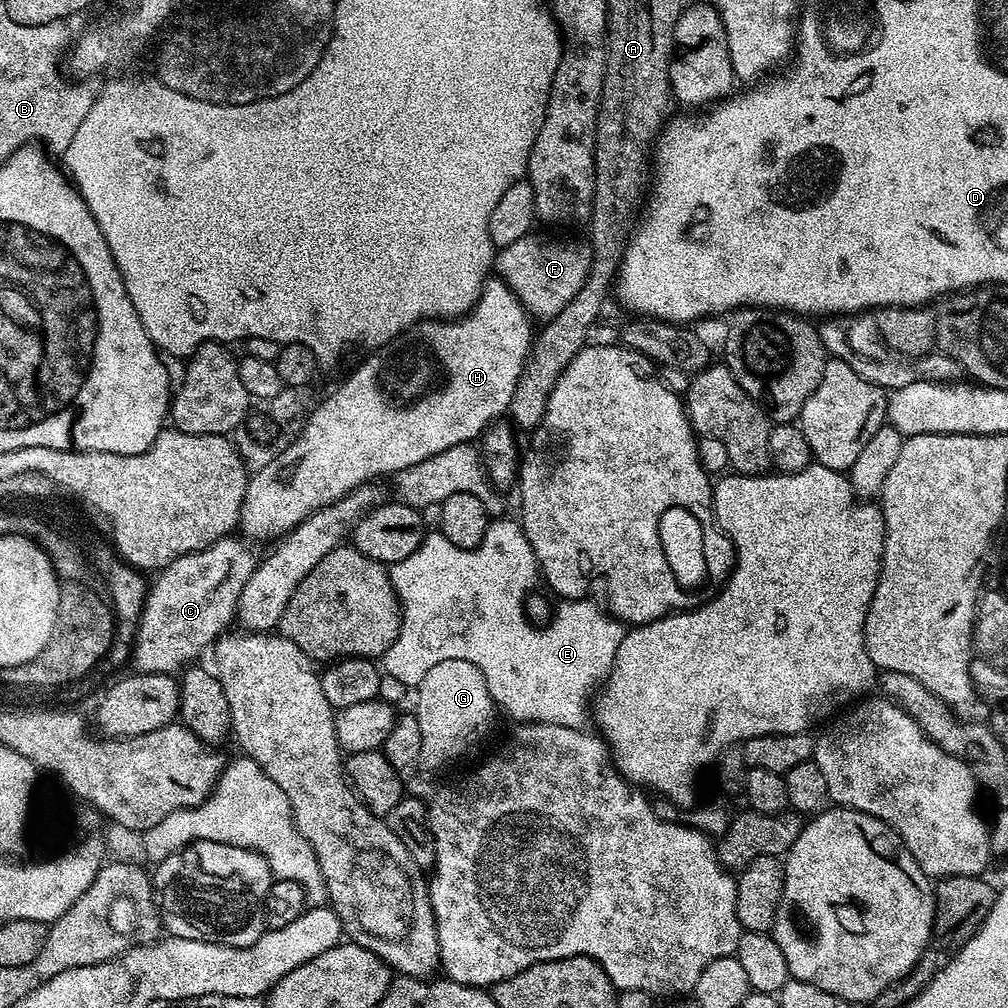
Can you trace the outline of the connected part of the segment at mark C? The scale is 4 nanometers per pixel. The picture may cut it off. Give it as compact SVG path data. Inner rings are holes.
M229 534L224 539L214 542L197 552L180 556L159 573L155 581L151 581L148 590L148 600L144 604L144 612L140 615L140 625L136 628L136 638L132 641L130 664L137 673L167 672L176 674L185 666L191 665L195 656L211 649L221 636L229 631L230 625L236 620L236 607L246 582L254 574L258 556L252 553L253 545L247 539L235 540L235 535Z

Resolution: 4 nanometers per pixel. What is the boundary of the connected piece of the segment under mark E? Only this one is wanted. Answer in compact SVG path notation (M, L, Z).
M493 519L488 525L482 542L473 548L459 548L458 546L454 546L454 542L447 540L438 530L429 531L425 535L423 542L418 546L418 550L414 550L414 554L410 554L410 558L402 558L402 562L391 565L390 575L392 585L396 591L396 595L400 597L400 629L398 630L398 638L394 638L394 646L390 646L390 650L384 652L382 657L383 671L387 675L389 672L398 683L409 686L409 688L414 688L422 682L422 678L426 674L426 670L430 670L430 666L438 666L438 662L446 662L450 658L465 660L474 666L478 666L478 670L482 670L482 678L486 678L486 686L490 690L490 698L495 702L497 709L503 715L505 712L510 719L520 720L516 722L523 722L524 724L553 724L554 726L583 729L587 725L584 723L587 720L589 723L590 720L590 701L593 699L592 691L599 684L601 687L608 677L612 675L612 664L616 661L616 651L624 637L626 631L625 625L617 620L611 612L601 607L601 605L600 609L592 601L592 598L581 598L578 600L565 599L560 604L557 603L555 605L552 619L547 624L543 626L533 624L529 613L526 611L526 601L529 599L528 591L535 586L536 580L538 584L536 555L526 538L523 524L520 523L519 519L510 519Z

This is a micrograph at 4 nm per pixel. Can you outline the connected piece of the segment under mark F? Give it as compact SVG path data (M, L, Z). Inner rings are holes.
M526 232L522 238L509 241L508 245L495 253L493 267L497 277L506 281L523 302L529 315L537 321L547 322L556 317L570 299L578 294L589 277L592 262L593 246L589 239L560 242Z

